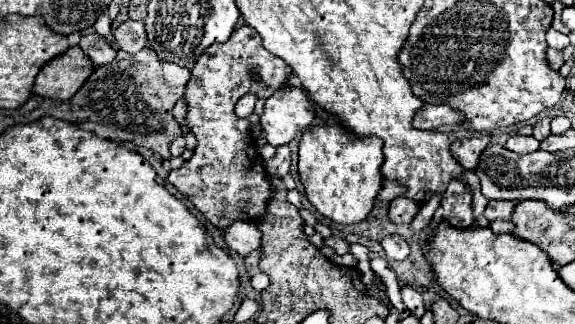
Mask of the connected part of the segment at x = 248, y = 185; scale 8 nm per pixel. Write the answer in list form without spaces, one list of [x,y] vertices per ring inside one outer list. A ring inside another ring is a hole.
[[[240,26],[232,32],[232,36],[226,42],[208,46],[208,50],[204,50],[200,54],[200,58],[196,60],[196,64],[192,68],[192,76],[190,76],[190,80],[186,84],[186,92],[184,92],[184,102],[186,102],[186,124],[196,136],[196,148],[194,148],[191,159],[186,160],[180,168],[170,172],[168,180],[176,186],[176,190],[180,194],[184,194],[206,216],[206,220],[210,224],[214,224],[220,230],[226,230],[228,226],[232,226],[232,222],[256,222],[268,210],[266,206],[268,206],[268,200],[272,198],[272,184],[264,170],[262,158],[256,150],[256,144],[252,140],[250,128],[254,124],[258,124],[260,114],[264,110],[264,102],[276,90],[280,90],[284,84],[288,84],[290,76],[292,76],[292,70],[288,68],[288,64],[284,64],[278,56],[270,54],[262,46],[262,38],[258,36],[258,32],[252,26]],[[250,68],[258,68],[258,76],[260,76],[258,80],[254,80],[250,76]],[[248,92],[258,94],[258,104],[254,108],[254,114],[250,118],[236,118],[234,106],[236,106],[238,98]]]

